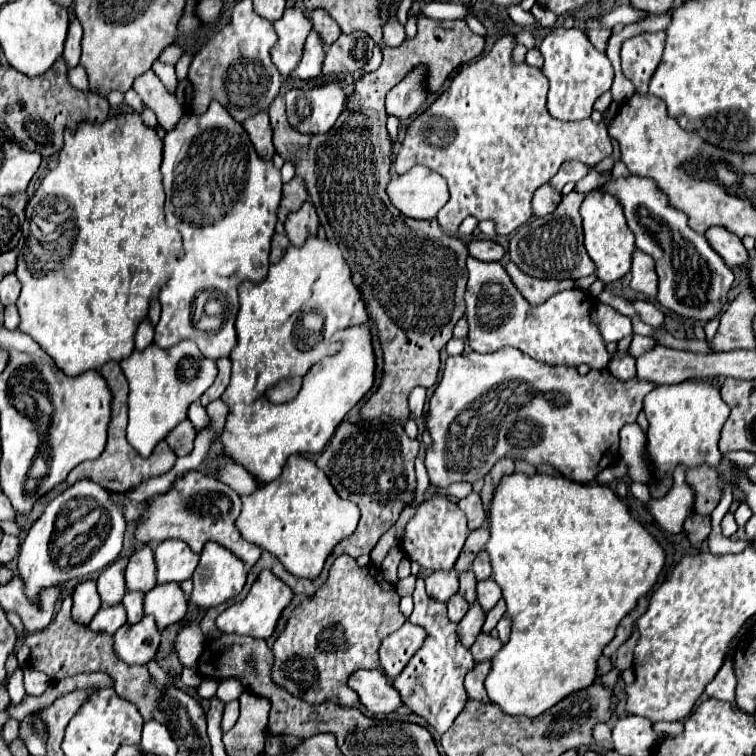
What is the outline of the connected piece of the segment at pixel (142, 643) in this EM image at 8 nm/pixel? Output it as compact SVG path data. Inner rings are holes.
M150 615L136 625L124 625L114 633L114 651L128 665L146 665L158 653L160 631Z

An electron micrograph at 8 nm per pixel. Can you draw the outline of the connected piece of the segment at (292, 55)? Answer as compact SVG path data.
M296 7L286 9L284 15L274 21L278 43L272 49L272 61L282 77L288 77L302 59L302 47L308 31L312 29L310 19Z

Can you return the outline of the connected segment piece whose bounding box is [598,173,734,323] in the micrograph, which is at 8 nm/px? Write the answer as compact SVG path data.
M610 173L604 177L606 181L598 189L608 191L620 201L628 227L636 237L636 249L648 253L656 261L660 305L678 315L704 323L718 317L728 301L726 295L734 281L732 269L720 261L720 255L712 251L702 233L696 233L692 227L688 227L688 217L684 211L676 211L676 207L668 205L668 195L664 195L652 183L652 179L638 175L614 179Z

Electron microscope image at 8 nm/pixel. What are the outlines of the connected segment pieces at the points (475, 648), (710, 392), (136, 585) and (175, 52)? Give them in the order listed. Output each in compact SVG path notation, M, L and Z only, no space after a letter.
M480 633L476 643L470 647L470 651L474 655L474 661L482 663L482 661L492 661L496 657L496 653L500 651L500 647L502 647L500 639L494 639L486 633Z
M684 381L678 385L658 385L644 397L644 413L648 417L648 463L656 481L672 477L678 465L686 469L708 463L720 467L722 453L718 449L720 431L728 419L728 405L720 399L720 391L706 381Z
M146 545L144 549L136 551L130 557L130 563L126 567L126 589L128 591L140 591L148 593L156 587L156 565L154 565L154 553Z
M172 47L172 49L164 49L162 53L160 53L160 57L158 57L158 61L160 63L166 63L166 65L174 65L176 61L178 61L178 57L182 55L182 49L180 47Z

